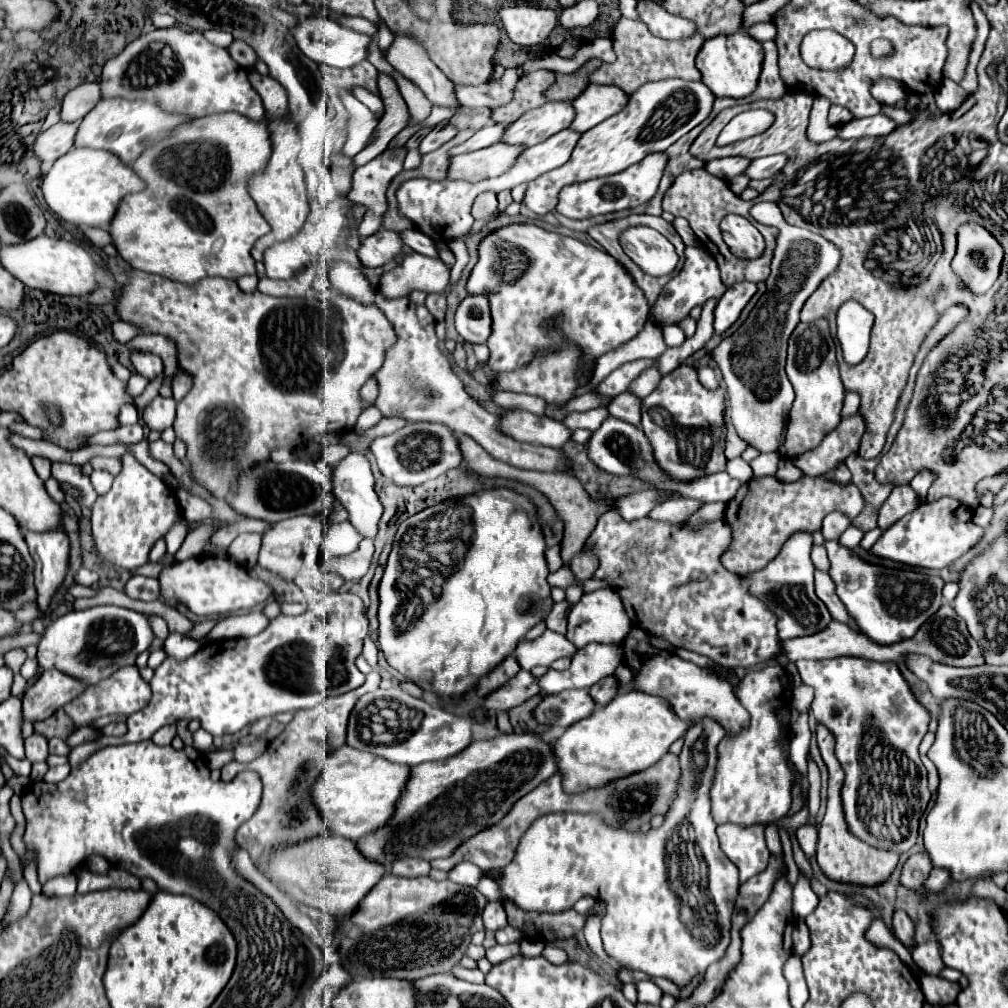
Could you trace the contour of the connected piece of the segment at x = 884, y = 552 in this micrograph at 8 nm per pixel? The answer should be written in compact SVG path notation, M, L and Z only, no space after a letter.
M941 498L931 504L925 502L915 512L903 516L901 520L897 520L897 524L889 526L881 534L881 538L871 546L869 554L915 568L941 570L951 562L955 562L959 556L963 556L971 546L975 546L981 536L983 528L971 522L971 510L967 506L963 506L959 500L953 498Z

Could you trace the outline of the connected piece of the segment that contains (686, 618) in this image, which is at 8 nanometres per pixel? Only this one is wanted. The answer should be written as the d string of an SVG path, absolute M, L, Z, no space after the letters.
M607 510L599 516L597 526L587 540L589 542L585 548L599 556L599 568L593 578L607 580L611 588L619 592L631 622L645 632L663 636L673 646L683 646L687 650L709 656L713 662L725 668L755 666L759 662L771 660L779 652L779 636L775 628L777 618L761 600L749 596L747 582L725 570L719 562L721 554L731 544L731 528L723 518L693 532L685 522L677 526L653 522L649 518L625 522L617 510Z

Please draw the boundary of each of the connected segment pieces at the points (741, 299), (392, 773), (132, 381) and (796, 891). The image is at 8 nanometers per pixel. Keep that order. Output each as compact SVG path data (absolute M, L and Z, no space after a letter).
M741 282L733 284L717 302L715 308L715 334L723 334L741 314L745 304L751 300L751 296L757 292L757 286L753 282Z
M341 746L329 752L325 770L311 786L311 796L331 834L357 840L389 822L407 778L407 766L387 762L379 756L373 756L371 752L359 752L355 748Z
M133 374L131 378L129 378L129 382L127 382L127 388L125 388L125 392L131 396L131 398L137 398L143 390L145 390L145 386L147 386L149 382L145 380L145 378L141 378L139 374Z
M799 876L795 888L793 888L793 914L799 922L803 922L813 908L817 906L817 894L811 890L810 880L805 876Z

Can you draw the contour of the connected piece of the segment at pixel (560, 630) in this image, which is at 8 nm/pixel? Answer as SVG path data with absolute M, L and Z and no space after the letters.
M567 600L565 602L557 602L553 606L553 610L551 610L551 614L545 620L547 628L553 630L553 632L557 632L557 634L565 634L567 632L567 616L569 616L569 610L571 608L573 606L567 604Z

